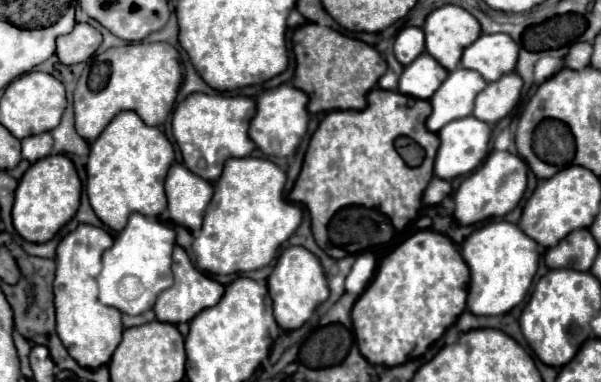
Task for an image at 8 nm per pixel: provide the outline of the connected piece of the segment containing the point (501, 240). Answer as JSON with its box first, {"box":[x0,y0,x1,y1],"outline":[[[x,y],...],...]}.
{"box":[462,220,538,316],"outline":[[[492,220],[478,226],[462,244],[462,258],[470,268],[468,310],[478,316],[498,316],[520,304],[538,270],[538,244],[516,224]]]}

